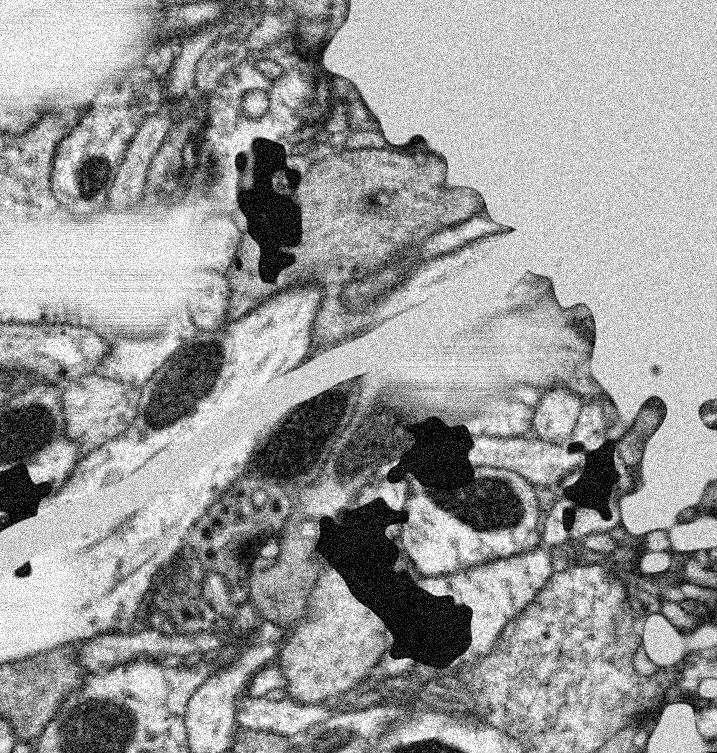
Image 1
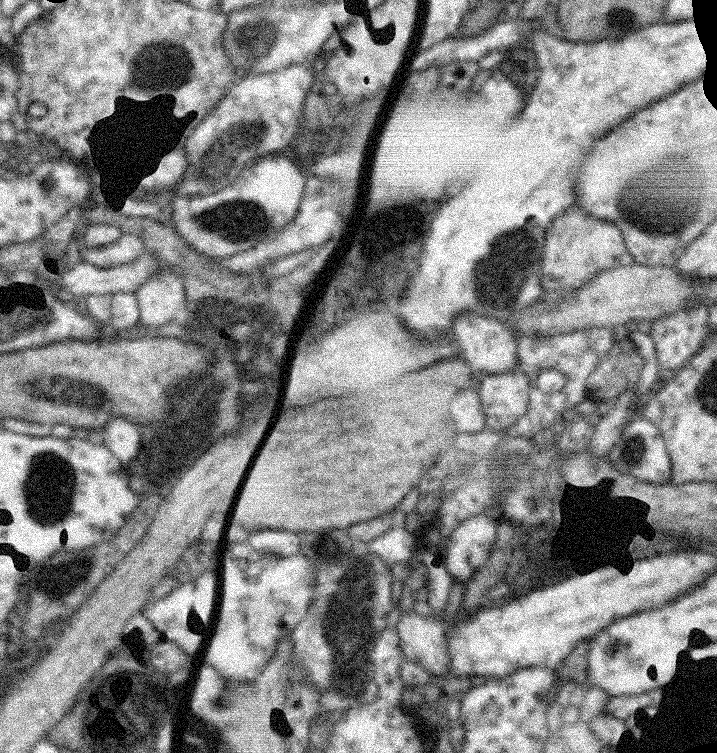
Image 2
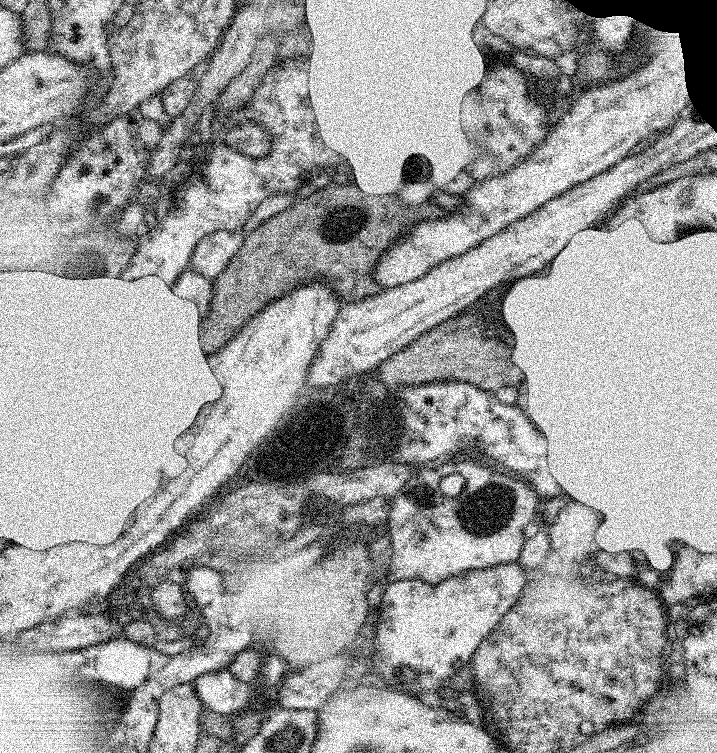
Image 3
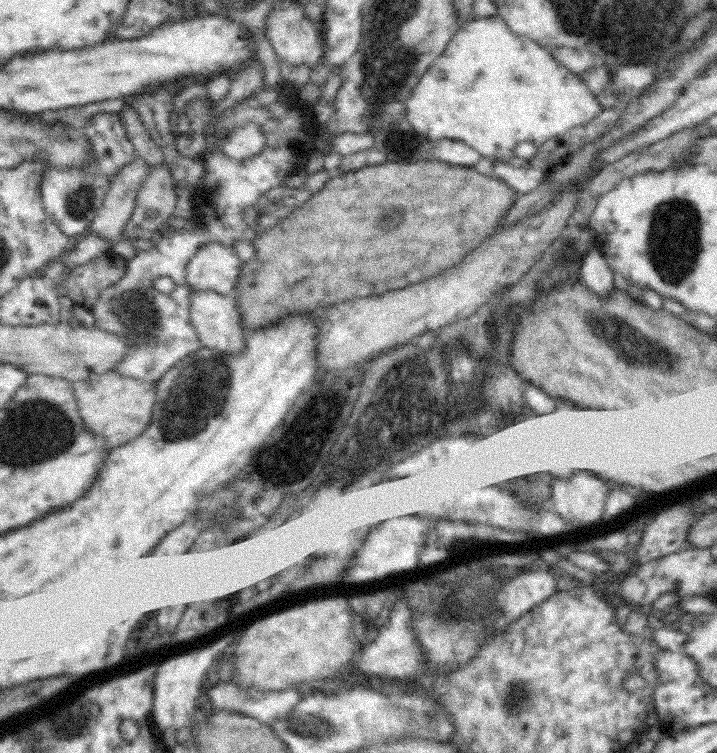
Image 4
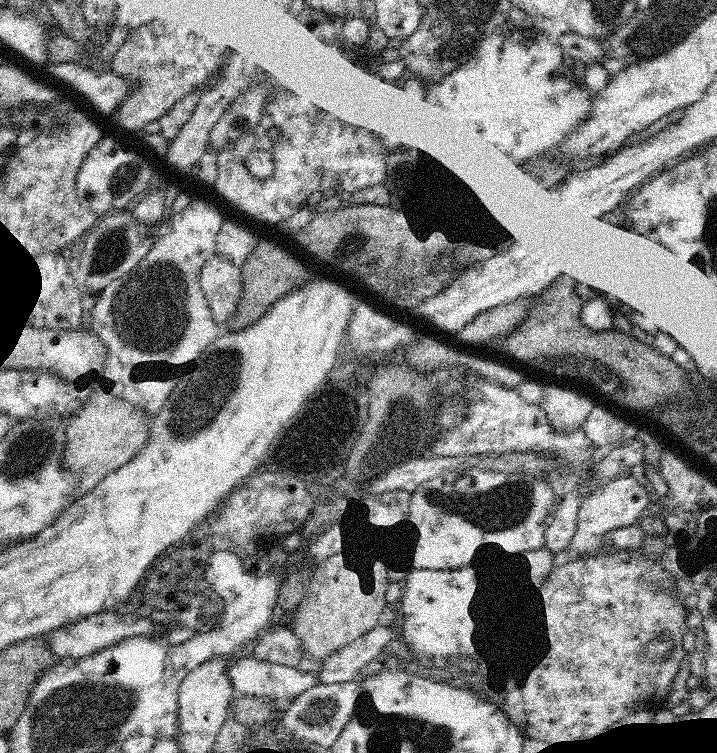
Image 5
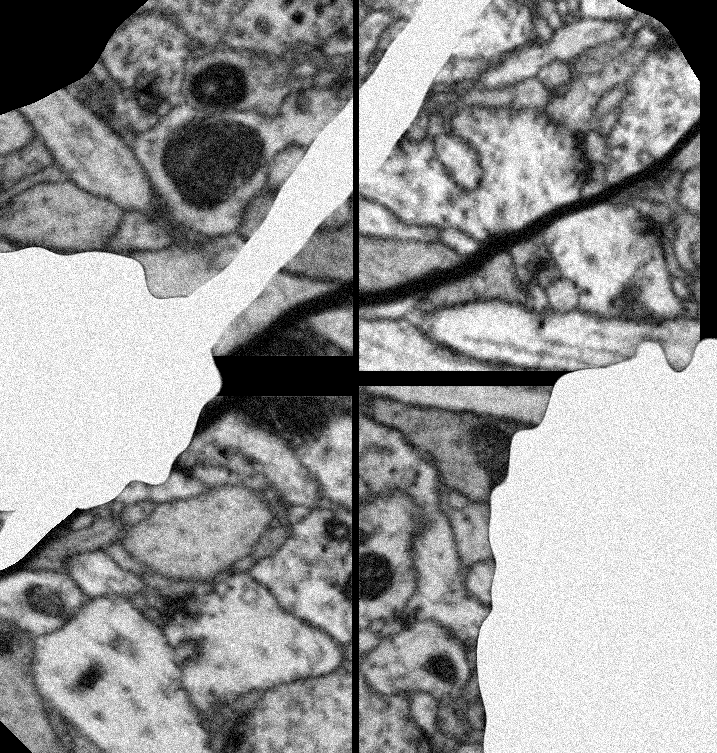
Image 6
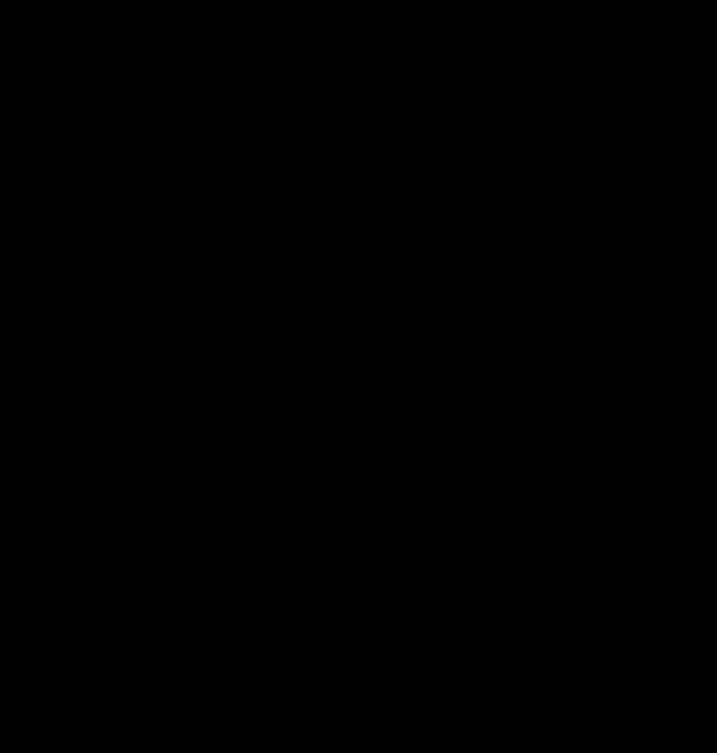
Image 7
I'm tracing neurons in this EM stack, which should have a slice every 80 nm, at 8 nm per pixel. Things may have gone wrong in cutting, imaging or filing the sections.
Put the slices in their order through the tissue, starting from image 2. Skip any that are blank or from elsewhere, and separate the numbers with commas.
2, 4, 1, 5, 3, 6

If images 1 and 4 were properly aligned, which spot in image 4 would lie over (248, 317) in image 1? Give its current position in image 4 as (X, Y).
(257, 330)

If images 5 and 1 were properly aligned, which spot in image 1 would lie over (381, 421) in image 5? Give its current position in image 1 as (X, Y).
(374, 412)

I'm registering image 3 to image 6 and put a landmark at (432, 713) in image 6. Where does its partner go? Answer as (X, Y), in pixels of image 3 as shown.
(630, 558)

